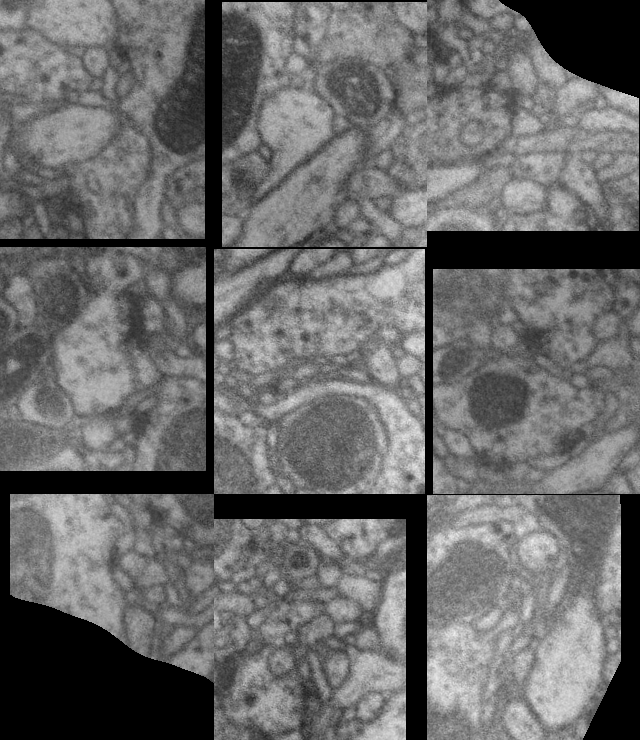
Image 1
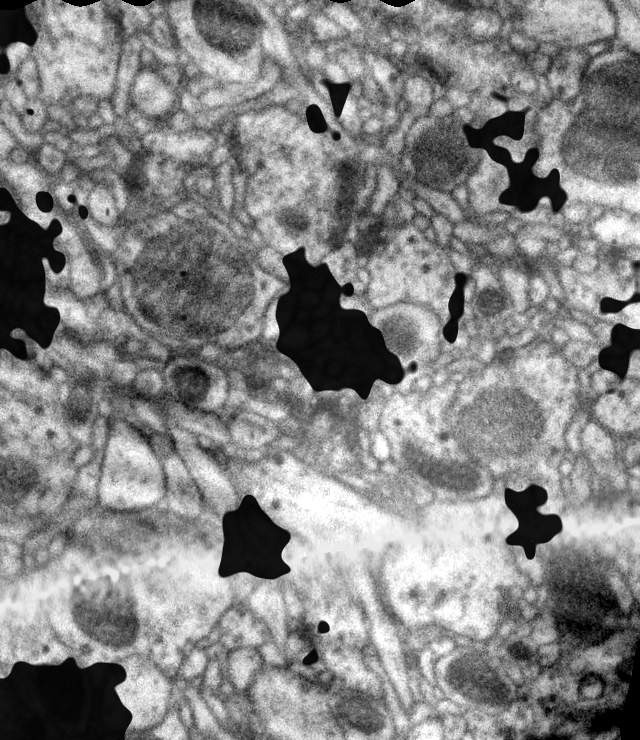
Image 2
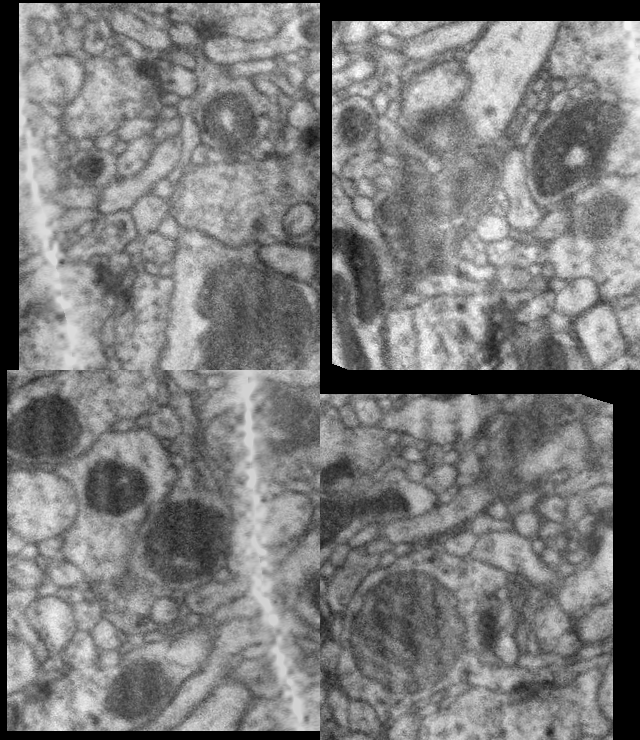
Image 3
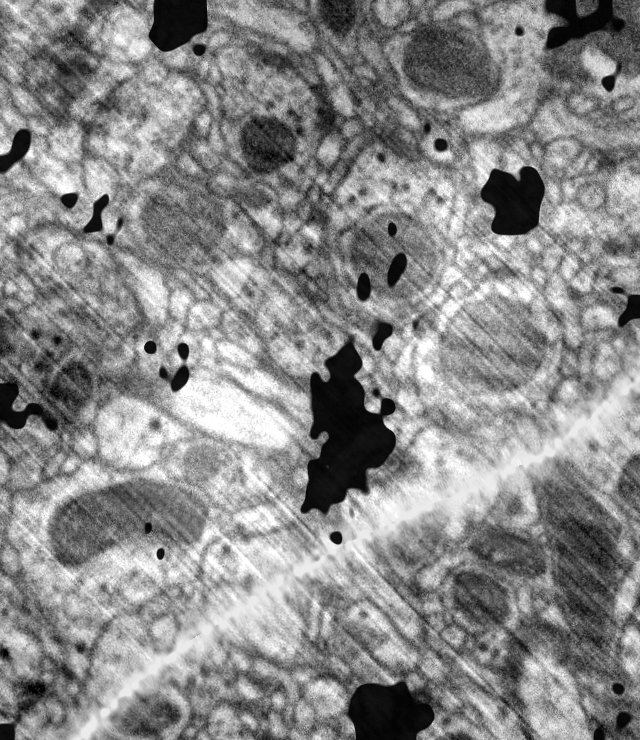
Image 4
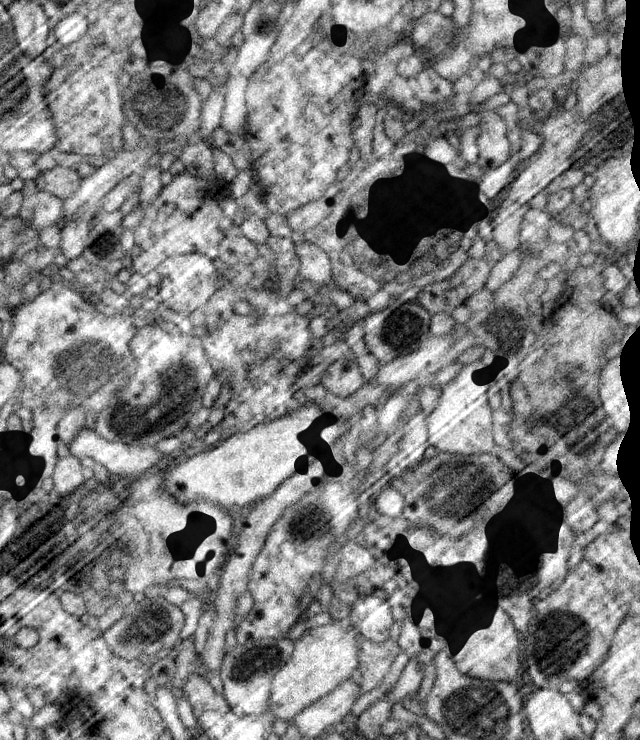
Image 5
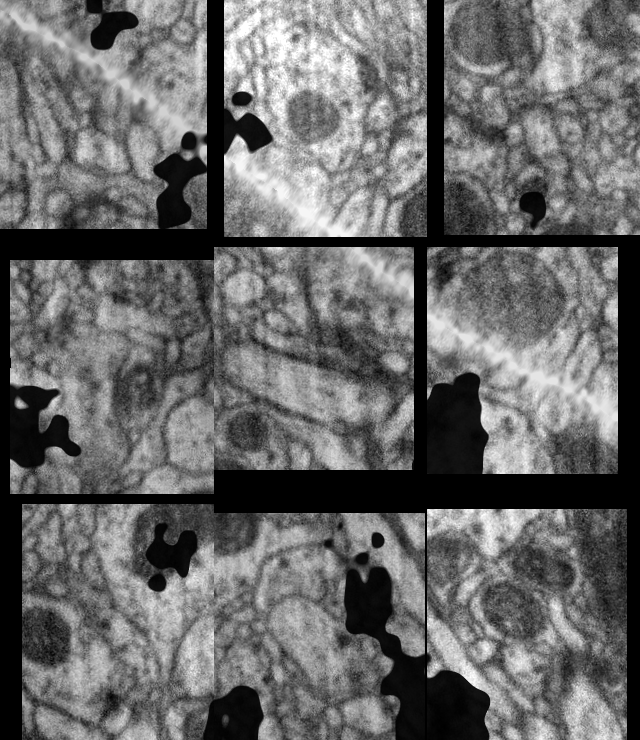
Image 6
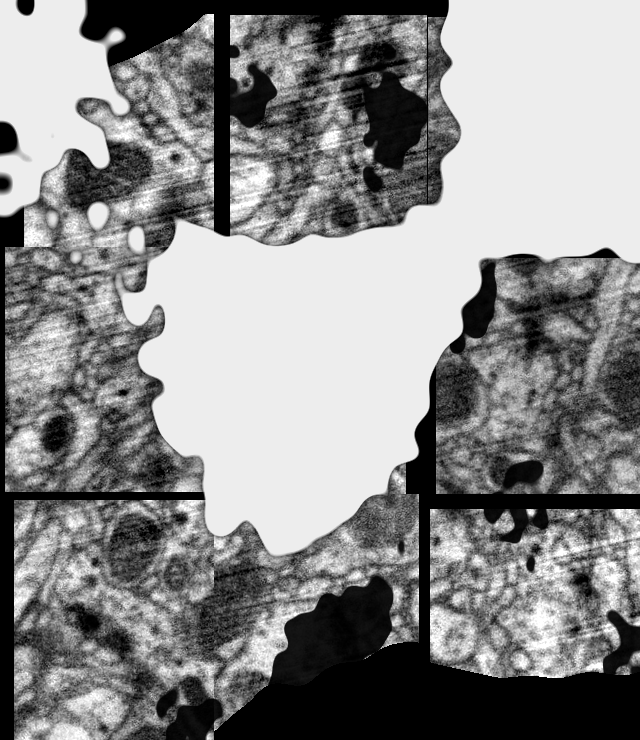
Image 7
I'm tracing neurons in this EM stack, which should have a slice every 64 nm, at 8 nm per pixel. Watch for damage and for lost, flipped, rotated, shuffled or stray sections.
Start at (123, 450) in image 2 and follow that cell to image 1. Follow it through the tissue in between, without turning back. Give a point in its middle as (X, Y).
(294, 123)

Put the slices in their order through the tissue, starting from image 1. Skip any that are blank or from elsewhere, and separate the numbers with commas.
1, 4, 6, 7, 2, 5, 3

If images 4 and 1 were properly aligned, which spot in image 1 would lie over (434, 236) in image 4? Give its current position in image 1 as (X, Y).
(332, 488)

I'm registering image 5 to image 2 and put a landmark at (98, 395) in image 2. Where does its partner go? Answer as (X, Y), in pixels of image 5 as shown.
(494, 344)

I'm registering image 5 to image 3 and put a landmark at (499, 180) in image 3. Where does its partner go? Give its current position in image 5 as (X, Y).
(113, 470)

